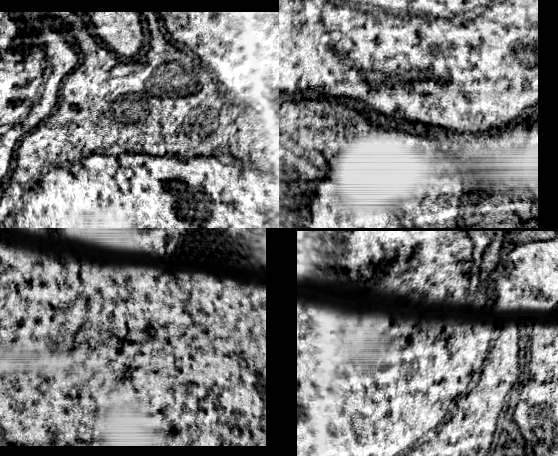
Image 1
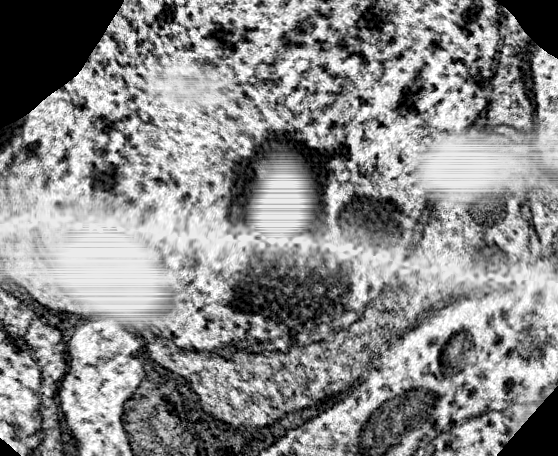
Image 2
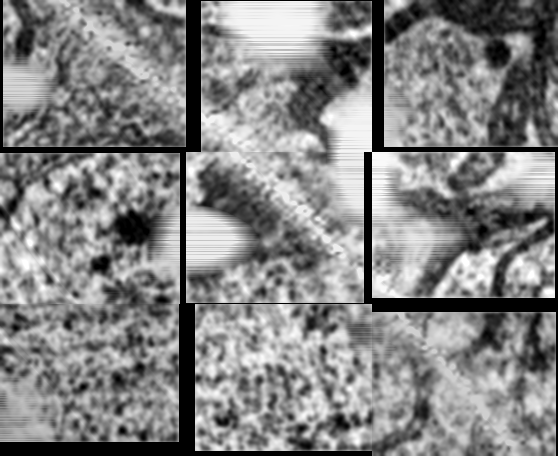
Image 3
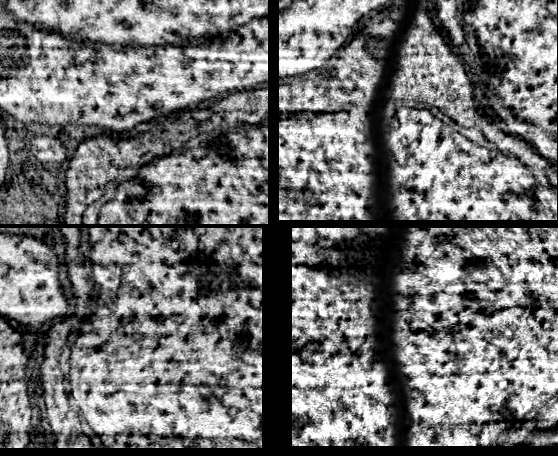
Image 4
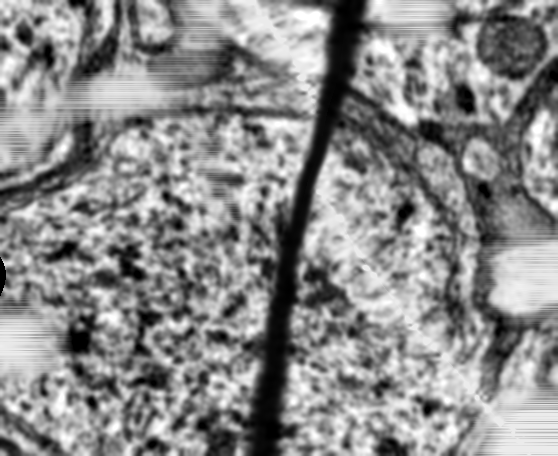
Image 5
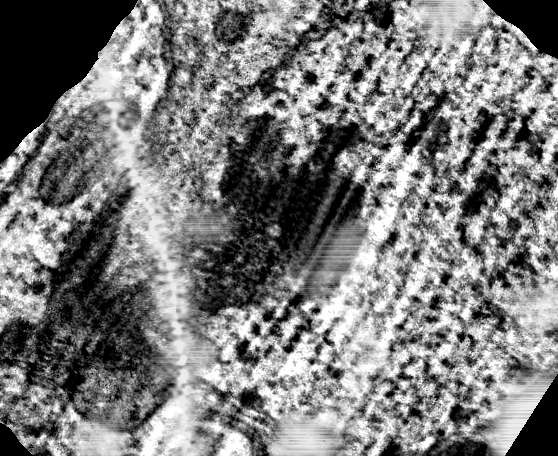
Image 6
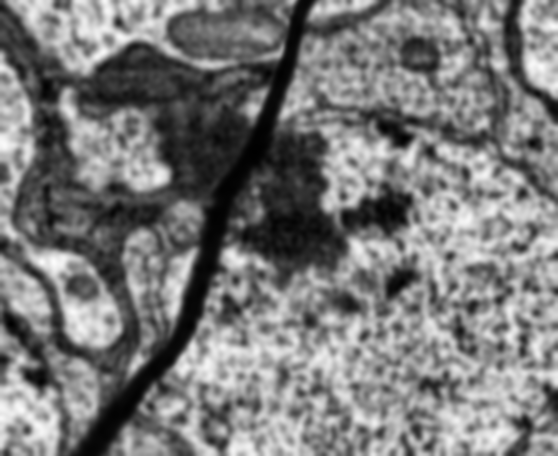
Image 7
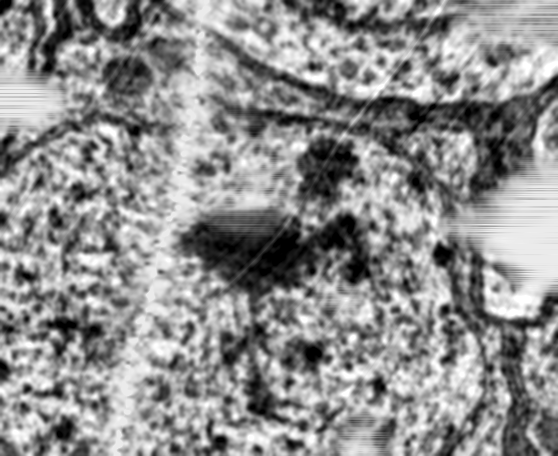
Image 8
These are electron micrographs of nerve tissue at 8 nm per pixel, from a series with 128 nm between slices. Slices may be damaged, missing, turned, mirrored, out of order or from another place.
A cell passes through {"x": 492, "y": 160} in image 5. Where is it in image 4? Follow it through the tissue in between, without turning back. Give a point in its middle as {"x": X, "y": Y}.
{"x": 46, "y": 148}

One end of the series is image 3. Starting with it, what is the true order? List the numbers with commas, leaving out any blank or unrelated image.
3, 7, 6, 2, 1, 8, 4, 5

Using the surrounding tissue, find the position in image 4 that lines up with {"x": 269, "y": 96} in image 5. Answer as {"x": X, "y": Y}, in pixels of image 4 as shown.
{"x": 339, "y": 89}

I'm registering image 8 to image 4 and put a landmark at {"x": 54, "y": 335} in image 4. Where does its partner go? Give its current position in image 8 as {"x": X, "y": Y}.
{"x": 503, "y": 331}

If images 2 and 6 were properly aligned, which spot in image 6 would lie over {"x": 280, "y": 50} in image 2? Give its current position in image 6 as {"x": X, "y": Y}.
{"x": 440, "y": 166}

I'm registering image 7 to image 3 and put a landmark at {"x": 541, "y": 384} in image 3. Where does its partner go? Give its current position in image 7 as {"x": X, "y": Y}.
{"x": 38, "y": 396}

